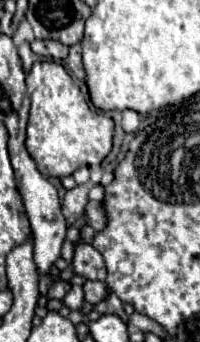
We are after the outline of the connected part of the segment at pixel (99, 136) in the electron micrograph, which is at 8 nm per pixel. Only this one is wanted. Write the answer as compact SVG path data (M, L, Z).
M37 62L27 74L27 92L31 98L31 110L29 110L29 124L27 124L27 138L25 146L29 156L35 160L39 172L45 178L65 178L71 176L81 166L93 166L101 164L103 158L111 150L111 138L113 138L113 120L101 110L94 111L87 106L85 98L81 96L79 88L75 86L73 78L67 74L67 70L57 62Z

